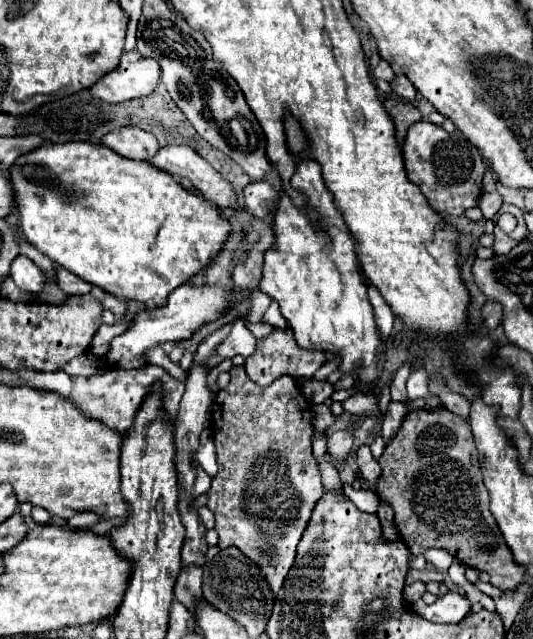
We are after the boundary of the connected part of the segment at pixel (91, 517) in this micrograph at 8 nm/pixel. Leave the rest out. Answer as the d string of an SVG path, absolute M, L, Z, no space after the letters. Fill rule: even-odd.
M91 511L76 513L71 519L67 521L68 525L73 529L92 528L100 521L101 517Z

